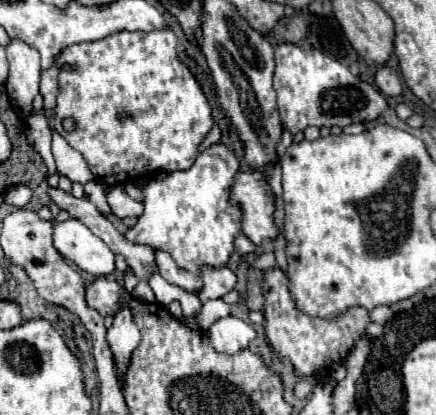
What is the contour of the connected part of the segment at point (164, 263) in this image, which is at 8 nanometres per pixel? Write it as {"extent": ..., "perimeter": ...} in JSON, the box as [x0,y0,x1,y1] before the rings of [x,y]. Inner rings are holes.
{"extent":[155,249,203,293],"perimeter":[[[157,249],[155,253],[157,253],[159,273],[161,273],[169,283],[173,283],[173,285],[177,285],[177,287],[181,287],[181,289],[187,289],[187,291],[191,291],[191,293],[199,293],[199,289],[203,287],[203,283],[199,281],[199,275],[189,273],[189,271],[177,267],[169,253],[159,251],[159,249]]]}

